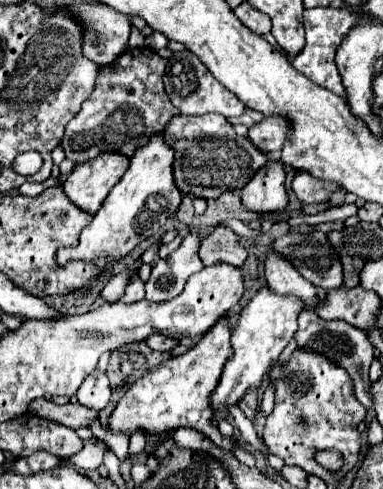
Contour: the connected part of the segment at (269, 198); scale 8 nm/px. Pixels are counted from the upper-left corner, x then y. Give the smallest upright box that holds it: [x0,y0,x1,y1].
[242,161,288,213]

